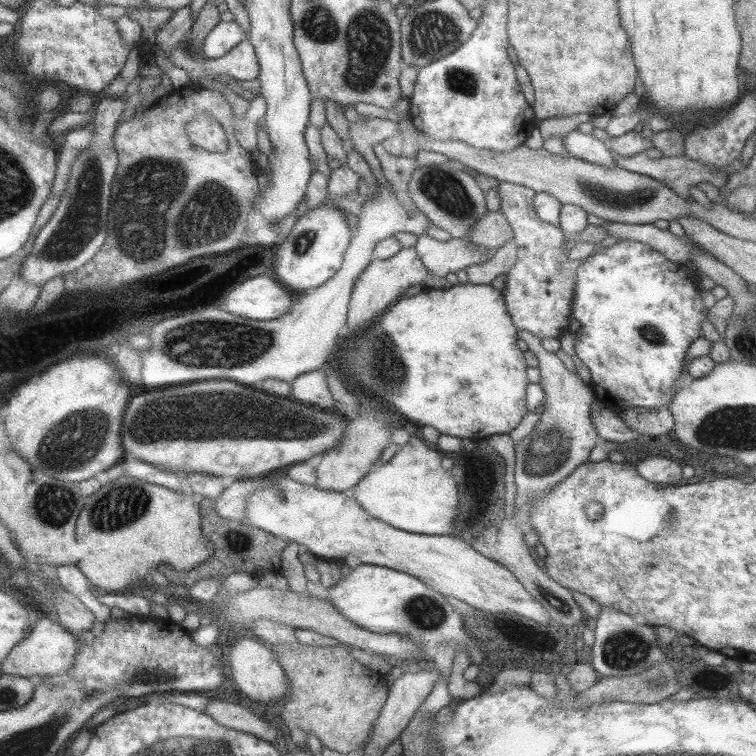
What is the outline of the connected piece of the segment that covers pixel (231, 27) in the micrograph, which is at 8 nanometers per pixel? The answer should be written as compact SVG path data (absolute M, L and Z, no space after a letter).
M219 22L205 38L202 56L217 59L228 54L239 42L248 38L242 27L236 22Z

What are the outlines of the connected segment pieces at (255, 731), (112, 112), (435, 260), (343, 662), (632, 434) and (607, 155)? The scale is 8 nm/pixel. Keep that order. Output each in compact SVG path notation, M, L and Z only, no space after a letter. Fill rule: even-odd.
M210 700L206 710L203 710L208 716L211 716L218 724L226 728L233 728L240 732L256 735L262 740L274 740L276 738L276 728L258 716L254 716L248 708L240 704L230 704L226 700Z
M104 93L95 105L95 133L91 146L81 152L74 162L58 208L50 220L38 231L33 247L27 257L21 260L19 276L26 282L42 284L55 276L65 275L83 267L100 250L108 230L108 213L110 210L111 186L118 170L118 153L114 146L114 133L121 118L127 99L109 96Z
M420 235L415 244L416 252L420 257L421 263L428 274L435 274L436 276L446 276L449 272L457 273L459 270L470 266L471 264L483 263L484 261L492 258L494 249L473 244L468 240L458 240L457 238L450 239L449 241L438 241L429 235Z
M298 643L290 644L290 646L274 645L273 651L280 666L284 669L290 685L284 698L282 712L280 712L284 724L290 730L302 728L307 734L314 734L326 748L332 748L336 752L344 754L356 750L369 738L373 724L386 702L389 693L388 687L391 685L388 675L383 675L362 665L350 655L350 650L351 648L345 645L312 647Z
M604 407L602 410L591 409L592 425L601 440L620 444L640 438L640 433L628 429L626 423L616 415L616 410Z
M572 131L563 136L563 143L567 154L573 158L592 162L594 166L616 166L612 151L607 141L600 134L585 134L581 131Z

